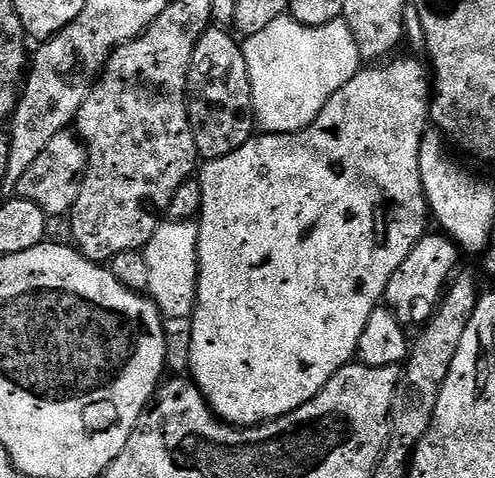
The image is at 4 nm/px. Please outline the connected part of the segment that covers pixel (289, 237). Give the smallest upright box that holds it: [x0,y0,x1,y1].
[188,57,431,427]

